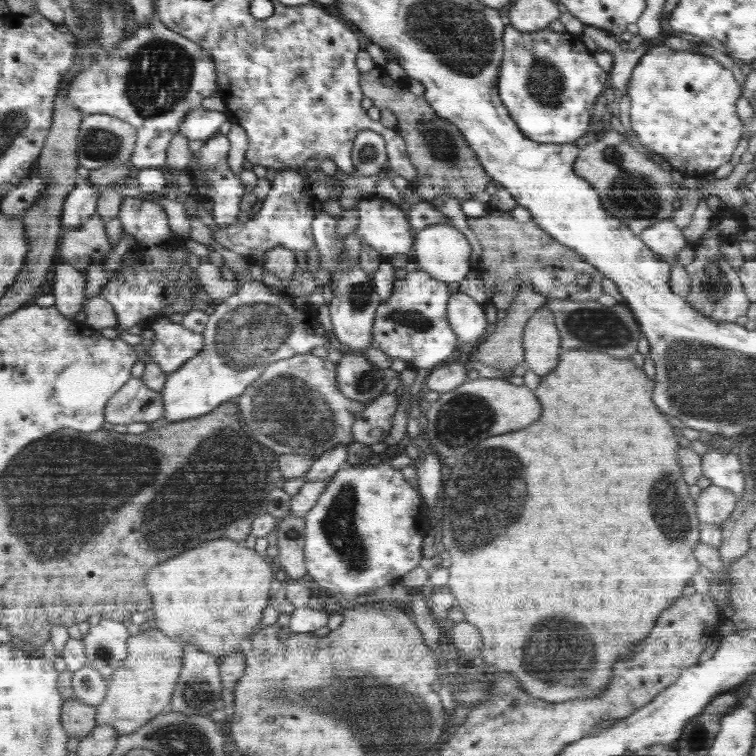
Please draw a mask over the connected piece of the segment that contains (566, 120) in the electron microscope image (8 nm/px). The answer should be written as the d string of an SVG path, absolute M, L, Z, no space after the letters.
M508 27L504 44L498 94L524 136L540 144L564 144L584 136L592 106L602 94L608 74L594 62L582 37L566 30L528 32Z

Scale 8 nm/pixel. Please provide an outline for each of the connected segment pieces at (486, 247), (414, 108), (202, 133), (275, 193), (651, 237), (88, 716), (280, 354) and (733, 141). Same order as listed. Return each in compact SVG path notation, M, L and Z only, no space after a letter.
M492 209L479 218L466 218L466 226L470 234L476 236L482 246L481 260L477 269L484 283L484 292L488 302L497 309L507 310L518 295L520 286L530 286L542 294L547 300L570 300L588 302L596 300L602 294L600 280L595 280L594 292L584 290L586 294L578 294L576 276L580 274L580 286L592 286L592 275L596 267L584 260L575 250L560 244L549 236L532 220L520 224L511 211Z
M378 66L363 73L359 84L364 96L370 98L376 108L387 108L396 115L396 131L405 140L410 163L416 169L418 180L413 188L424 201L432 202L444 195L465 199L477 192L486 191L493 180L484 170L479 154L470 147L460 129L450 120L441 117L426 98L414 96L410 90L402 88L392 80L391 75L386 76L384 70L378 70Z
M200 106L190 112L180 124L179 133L188 140L204 140L214 137L220 126L226 122L226 116L220 111L213 111Z
M282 169L274 176L271 182L269 195L264 199L264 204L248 222L240 224L235 221L230 226L218 225L216 232L212 232L212 238L222 246L236 254L248 258L253 250L264 252L264 255L272 248L283 246L294 252L309 252L315 244L314 238L314 198L302 196L306 190L304 176L298 170Z
M671 219L652 225L639 237L652 252L658 253L668 263L677 263L675 258L681 248L693 247L688 242L688 236L684 236L684 228L674 225Z
M74 696L65 702L63 723L72 738L88 738L99 726L97 721L98 707L88 705Z
M252 279L238 291L215 303L214 312L203 330L205 346L178 371L167 375L162 387L168 423L207 415L222 402L237 399L272 363L310 353L316 346L327 348L331 332L318 323L316 311L296 309L280 292Z
M667 45L654 46L643 54L634 67L627 92L630 95L630 122L639 143L659 154L680 177L702 177L730 162L732 152L742 136L742 122L736 114L736 100L742 90L732 76L732 70L706 55L678 51Z

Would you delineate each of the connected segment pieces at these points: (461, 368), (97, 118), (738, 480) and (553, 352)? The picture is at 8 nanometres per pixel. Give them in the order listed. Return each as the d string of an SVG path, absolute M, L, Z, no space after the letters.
M452 360L448 365L436 368L426 379L426 388L438 393L446 393L467 383L472 376L470 364L461 364L458 360Z
M95 114L86 116L79 136L80 164L91 172L109 166L113 162L116 165L128 165L134 151L137 139L137 128L109 114Z
M718 448L718 450L712 450L712 452L708 452L708 454L706 454L706 452L703 454L701 457L701 467L702 475L709 478L712 481L712 485L727 488L735 493L738 498L746 492L746 476L743 472L742 461L738 456L726 452L726 450L722 450L722 448Z
M548 307L539 308L524 327L524 362L536 375L543 377L555 370L564 354L555 316Z

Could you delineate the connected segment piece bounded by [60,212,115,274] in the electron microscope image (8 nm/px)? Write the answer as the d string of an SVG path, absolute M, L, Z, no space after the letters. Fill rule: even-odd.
M97 212L80 229L65 230L60 250L64 263L73 264L86 274L92 264L104 264L115 247L108 242L106 223Z

